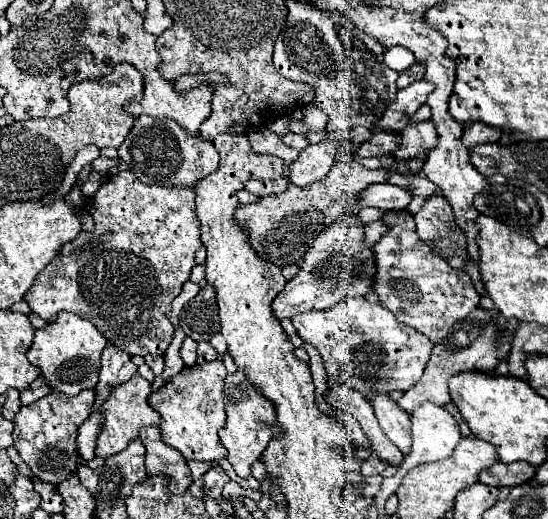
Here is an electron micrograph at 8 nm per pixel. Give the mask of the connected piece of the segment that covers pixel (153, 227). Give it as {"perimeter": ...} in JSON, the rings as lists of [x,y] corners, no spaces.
{"perimeter":[[[119,172],[99,188],[93,200],[93,220],[119,220],[119,224],[107,224],[107,228],[115,228],[115,232],[109,232],[109,240],[95,244],[93,248],[89,248],[89,242],[99,238],[93,236],[95,232],[91,232],[89,238],[79,236],[65,244],[59,256],[37,274],[33,286],[23,298],[27,300],[31,312],[39,314],[45,322],[53,322],[63,310],[89,318],[97,324],[105,338],[111,338],[117,348],[123,348],[131,356],[165,354],[173,340],[173,326],[169,322],[171,302],[189,280],[191,268],[195,266],[195,252],[203,246],[199,236],[199,218],[195,216],[195,190],[155,184],[147,186],[131,172]]]}

